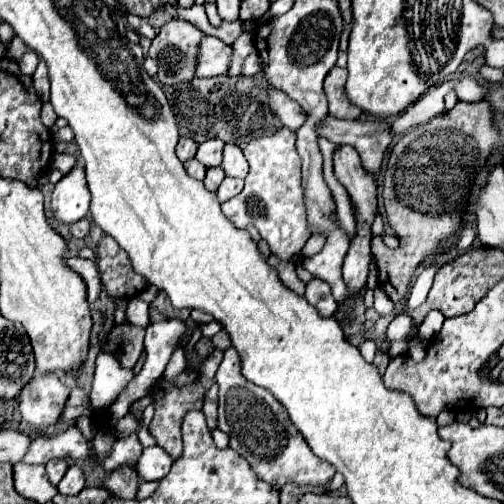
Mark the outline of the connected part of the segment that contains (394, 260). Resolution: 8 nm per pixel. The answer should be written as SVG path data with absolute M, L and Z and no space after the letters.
M458 102L450 112L438 114L432 120L414 126L392 148L384 174L384 208L388 224L396 232L400 246L392 250L382 242L372 242L372 254L376 256L378 264L378 286L388 294L388 298L394 304L404 302L408 286L420 262L434 260L450 244L452 236L460 232L472 196L472 184L498 144L500 144L500 132L494 124L494 110L490 102L474 102L474 104Z

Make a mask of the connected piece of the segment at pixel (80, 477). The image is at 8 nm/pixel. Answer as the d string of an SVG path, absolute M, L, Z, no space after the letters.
M70 466L58 484L60 494L78 494L84 488L84 472L80 466Z

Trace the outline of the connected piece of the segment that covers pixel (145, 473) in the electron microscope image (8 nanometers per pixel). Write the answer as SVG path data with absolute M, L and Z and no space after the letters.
M160 446L144 448L142 460L138 462L136 472L138 472L138 476L142 476L142 480L160 480L170 472L172 464L174 464L174 458L166 452L162 452Z

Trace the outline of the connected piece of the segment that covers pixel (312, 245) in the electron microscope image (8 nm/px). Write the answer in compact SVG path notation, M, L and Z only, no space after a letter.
M314 234L314 236L310 236L310 240L308 240L306 246L302 248L302 256L304 256L304 258L314 256L324 244L326 244L326 238L324 238L322 234Z

